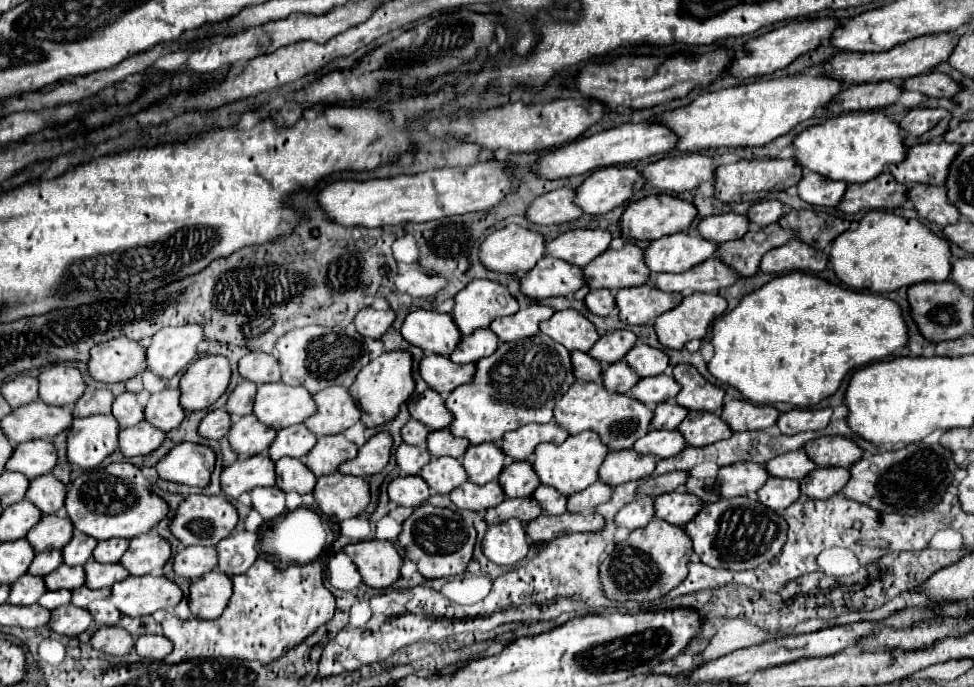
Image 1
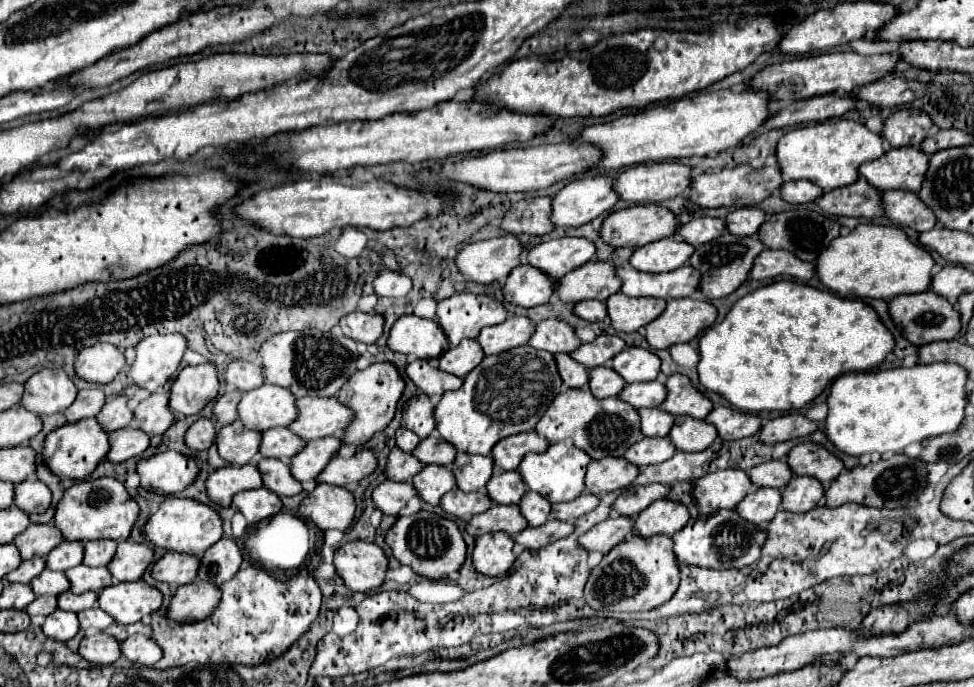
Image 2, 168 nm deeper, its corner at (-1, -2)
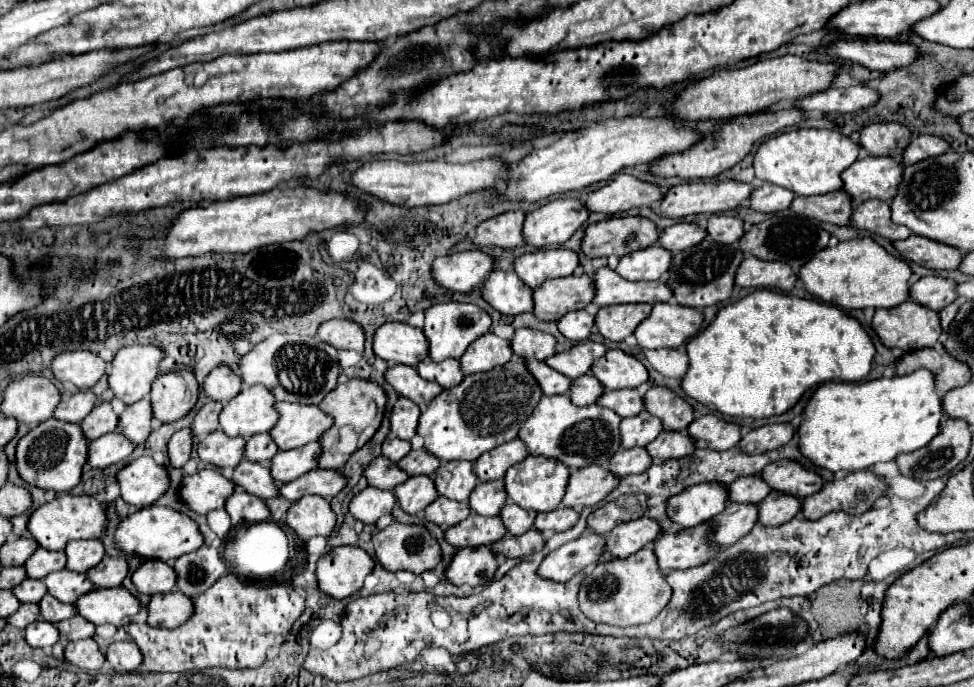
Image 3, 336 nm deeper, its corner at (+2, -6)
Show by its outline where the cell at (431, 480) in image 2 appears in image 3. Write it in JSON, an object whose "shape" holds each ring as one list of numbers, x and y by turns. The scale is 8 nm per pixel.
{"shape":[[412,476,404,484,400,484,394,490,398,504,402,510,408,514,418,514,422,512,428,504,432,504,440,494,436,492,436,486,432,484,430,476]]}

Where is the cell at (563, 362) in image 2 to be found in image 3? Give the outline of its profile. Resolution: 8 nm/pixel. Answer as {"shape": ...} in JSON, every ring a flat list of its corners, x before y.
{"shape":[[526,360,526,366,542,386,544,394,568,394,568,388,572,384,570,378,564,378,554,368,548,368,548,364,542,360]]}

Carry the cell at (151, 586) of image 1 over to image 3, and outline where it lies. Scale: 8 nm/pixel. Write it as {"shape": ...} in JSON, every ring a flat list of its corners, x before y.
{"shape":[[94,588,92,592,80,596,76,602,78,614,90,620,92,624,128,624,140,610,140,600,130,594,126,588]]}

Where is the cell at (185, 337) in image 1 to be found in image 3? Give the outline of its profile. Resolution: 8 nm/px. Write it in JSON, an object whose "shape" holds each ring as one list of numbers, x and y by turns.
{"shape":[[126,346,112,360,108,384,114,396,126,404,134,404,150,394,152,382,158,378,158,366,164,360,164,350,158,346]]}

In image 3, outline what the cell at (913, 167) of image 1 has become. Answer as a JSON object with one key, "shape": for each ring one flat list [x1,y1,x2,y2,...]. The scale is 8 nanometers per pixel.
{"shape":[[866,156,842,172,844,190,858,206,870,198,892,200,902,180,904,164,890,156]]}

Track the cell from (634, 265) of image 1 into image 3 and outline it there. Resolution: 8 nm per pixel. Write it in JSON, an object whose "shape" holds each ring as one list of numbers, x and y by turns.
{"shape":[[590,274,552,278,534,290,534,314,540,320,560,320,572,310,586,308,594,294]]}

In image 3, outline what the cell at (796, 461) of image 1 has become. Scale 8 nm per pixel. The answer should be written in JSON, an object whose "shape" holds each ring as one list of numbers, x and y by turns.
{"shape":[[744,476,740,480,734,480,730,486,730,500,732,502,754,502,758,504,760,500,764,500,764,496,768,496,772,492,772,488,768,488,768,484,764,484,764,480,760,480,760,476]]}

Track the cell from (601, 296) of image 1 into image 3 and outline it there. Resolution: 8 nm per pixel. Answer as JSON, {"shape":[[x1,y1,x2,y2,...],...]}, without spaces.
{"shape":[[576,310,576,312,568,312,560,322,558,328,560,332,574,342,582,342,592,334,592,326,594,326,596,316,586,312,586,310]]}

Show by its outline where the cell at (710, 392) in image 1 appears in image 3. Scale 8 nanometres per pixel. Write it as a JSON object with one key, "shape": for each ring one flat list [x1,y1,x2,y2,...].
{"shape":[[652,386,644,394,646,410,660,418,666,430,686,430,694,420,694,408,666,386]]}

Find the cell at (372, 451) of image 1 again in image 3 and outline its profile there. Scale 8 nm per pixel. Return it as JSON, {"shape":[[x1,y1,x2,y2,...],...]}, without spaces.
{"shape":[[314,468,312,472,300,476,298,480,292,480,288,484,280,486,280,496,296,502,306,494,316,494,326,500,332,500,344,486,348,484,348,478,340,470,324,470]]}

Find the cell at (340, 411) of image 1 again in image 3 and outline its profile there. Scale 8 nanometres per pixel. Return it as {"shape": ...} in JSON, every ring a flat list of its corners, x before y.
{"shape":[[278,402,276,410,280,412,280,420,270,434,280,450,292,450,316,442,328,428,332,428,332,418,312,404]]}

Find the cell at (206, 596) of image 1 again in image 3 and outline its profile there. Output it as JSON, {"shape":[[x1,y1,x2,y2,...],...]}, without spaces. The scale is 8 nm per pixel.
{"shape":[[182,592,156,594,148,604,148,624,154,628,176,628,188,616,192,616,192,600]]}

